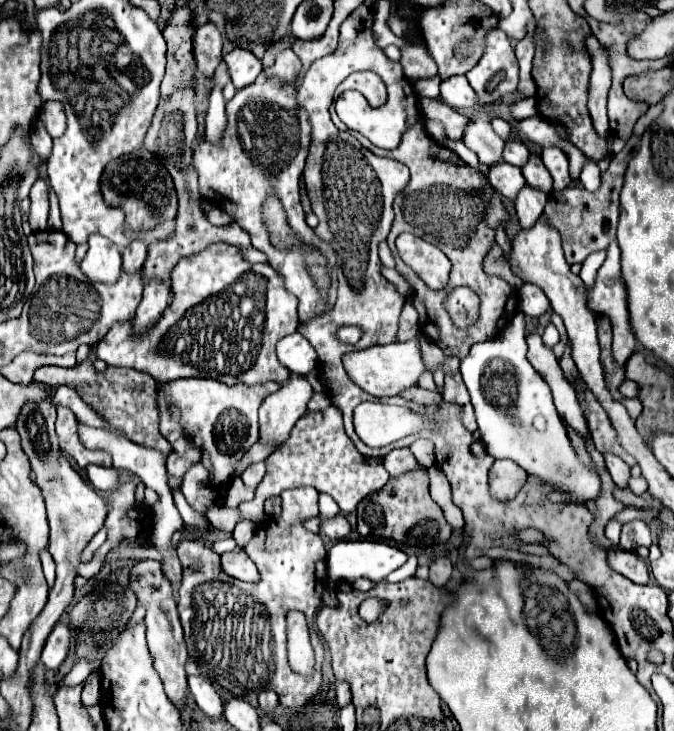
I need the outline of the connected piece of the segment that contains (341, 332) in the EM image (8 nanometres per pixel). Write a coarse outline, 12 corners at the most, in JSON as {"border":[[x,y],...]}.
{"border":[[340,327],[338,337],[344,343],[358,343],[360,327]]}

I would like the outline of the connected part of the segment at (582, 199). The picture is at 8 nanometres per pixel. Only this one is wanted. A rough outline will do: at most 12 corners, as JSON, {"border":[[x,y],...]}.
{"border":[[640,137],[612,155],[596,193],[552,191],[544,219],[568,265],[616,241],[620,191]]}

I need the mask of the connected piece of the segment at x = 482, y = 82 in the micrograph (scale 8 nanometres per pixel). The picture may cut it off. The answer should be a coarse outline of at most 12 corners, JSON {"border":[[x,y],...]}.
{"border":[[504,31],[488,33],[466,77],[482,105],[518,87],[518,61]]}

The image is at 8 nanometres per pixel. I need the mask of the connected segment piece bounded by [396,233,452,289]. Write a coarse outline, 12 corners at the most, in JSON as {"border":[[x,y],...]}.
{"border":[[412,233],[396,239],[400,259],[430,287],[444,289],[452,264]]}

